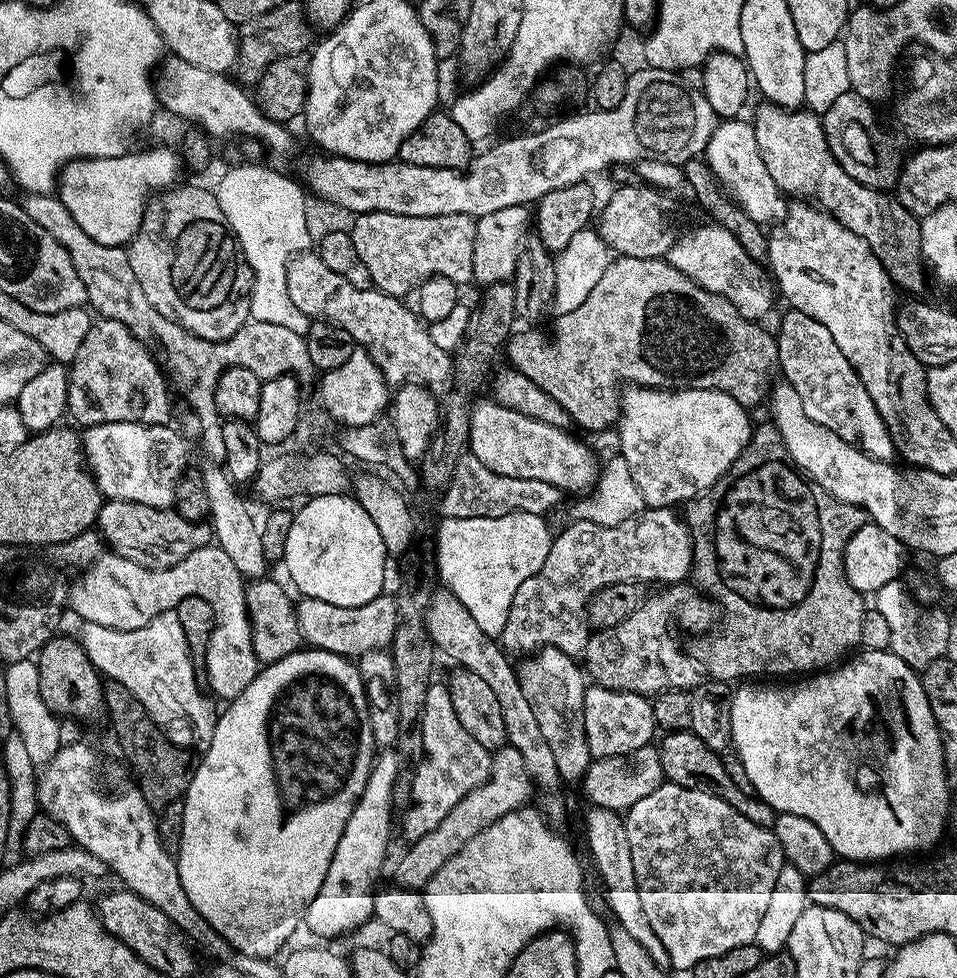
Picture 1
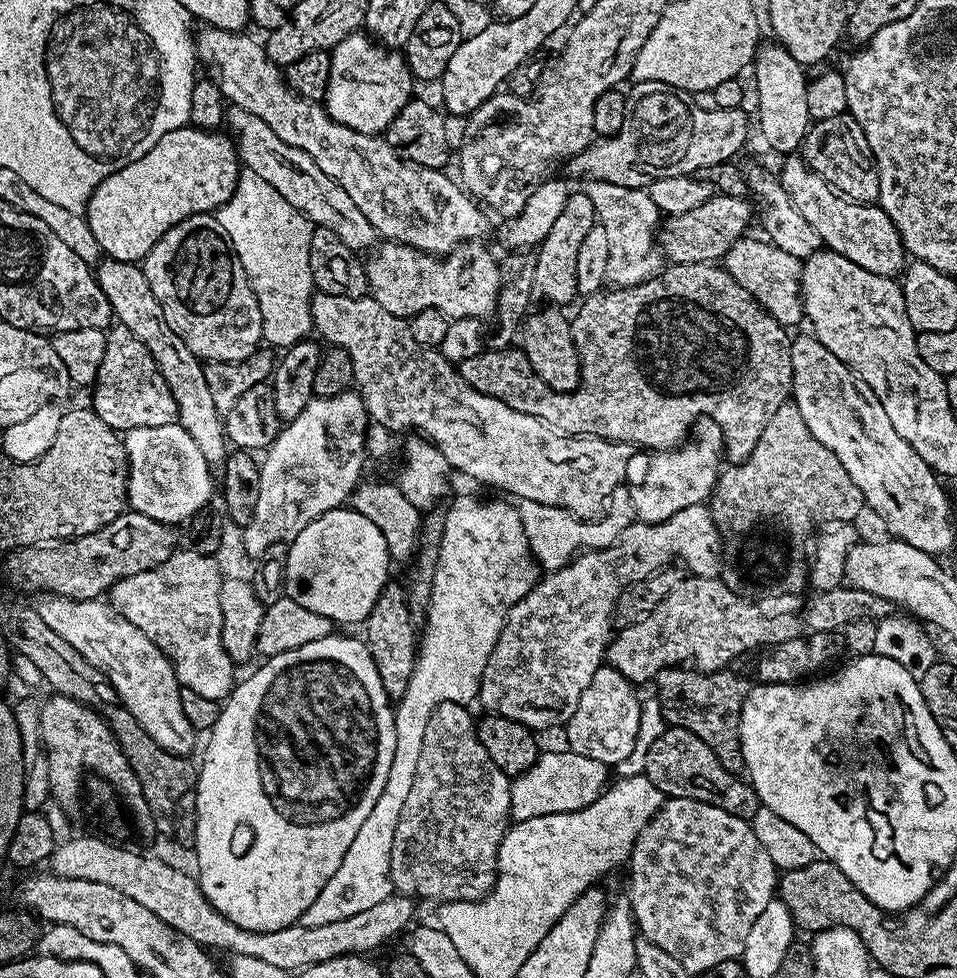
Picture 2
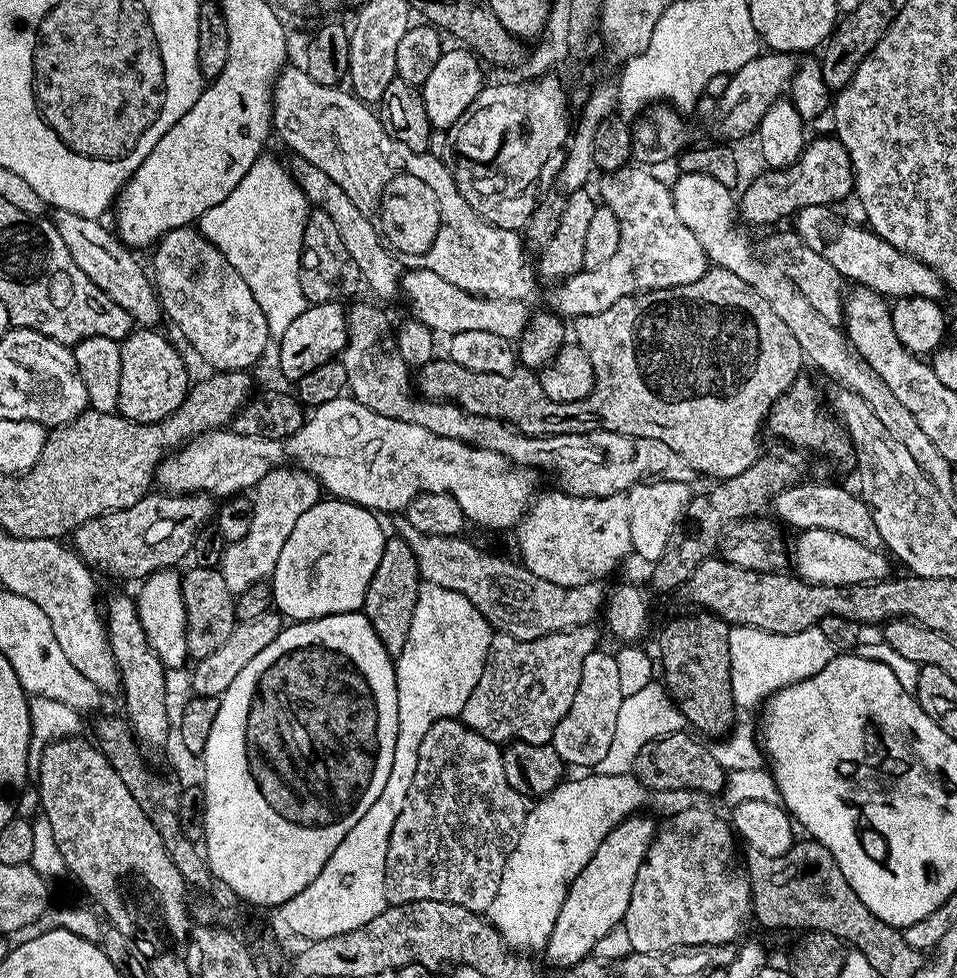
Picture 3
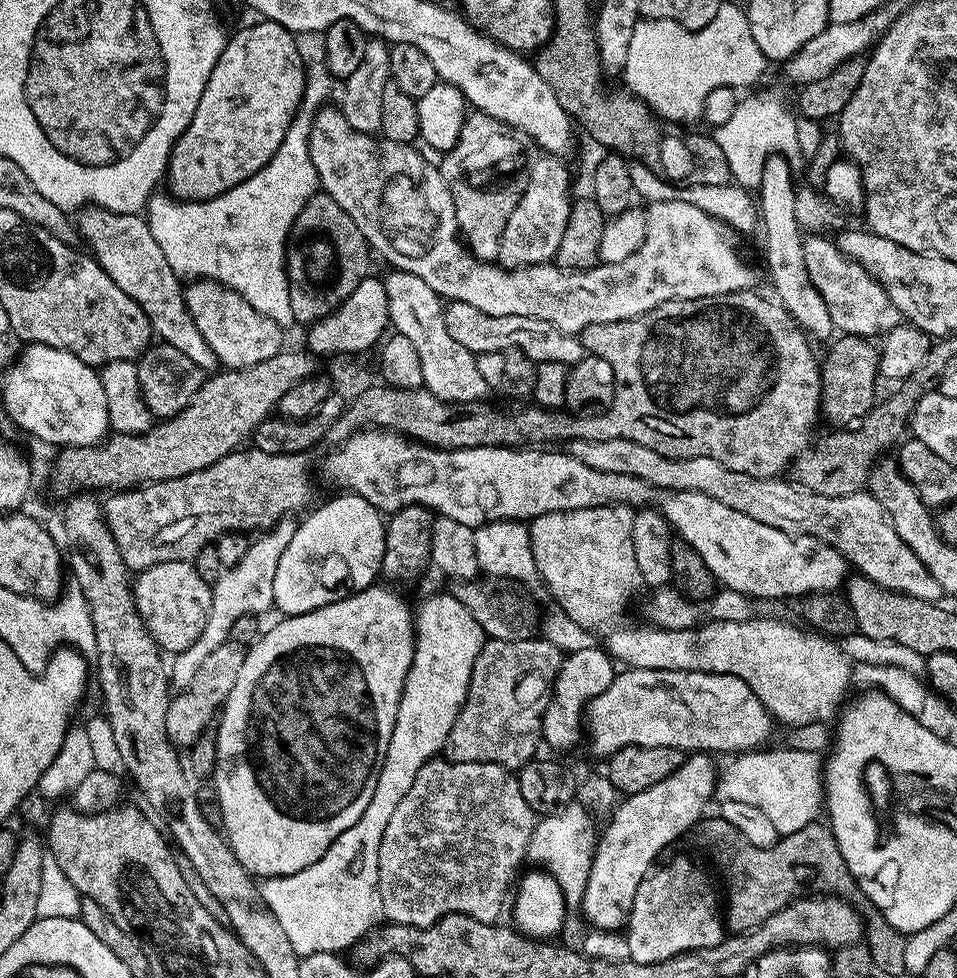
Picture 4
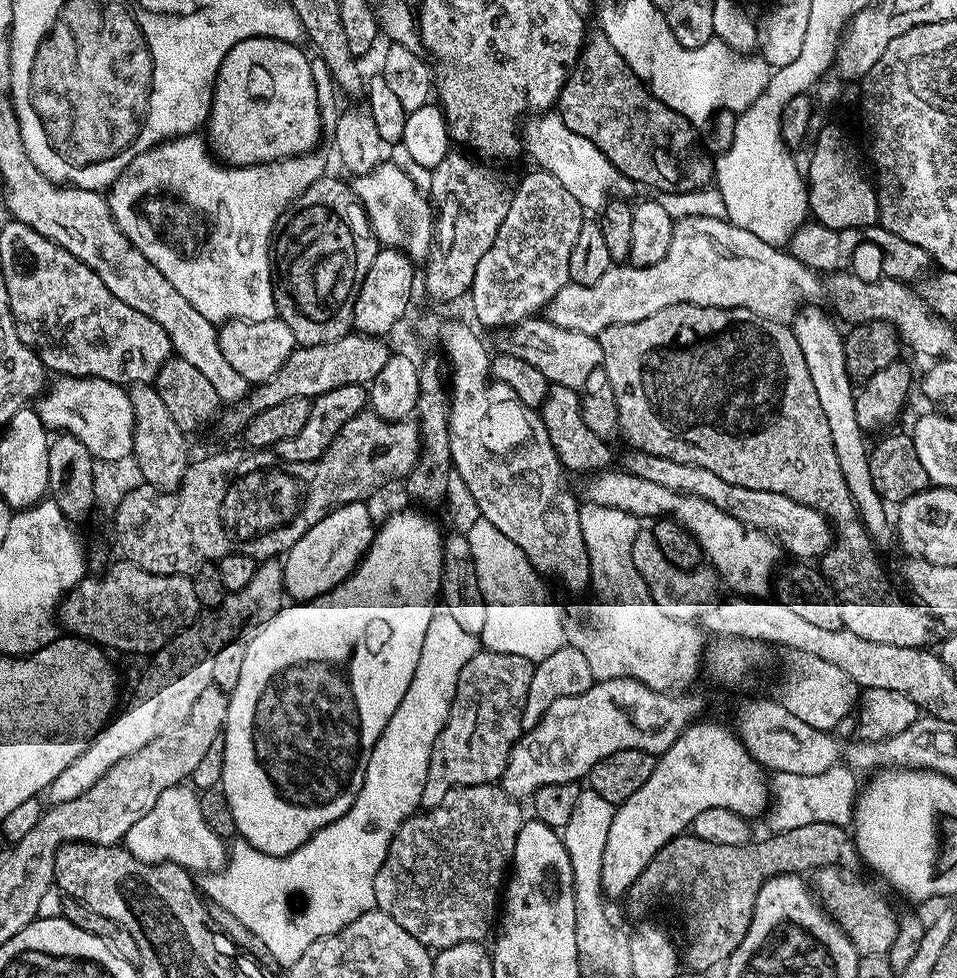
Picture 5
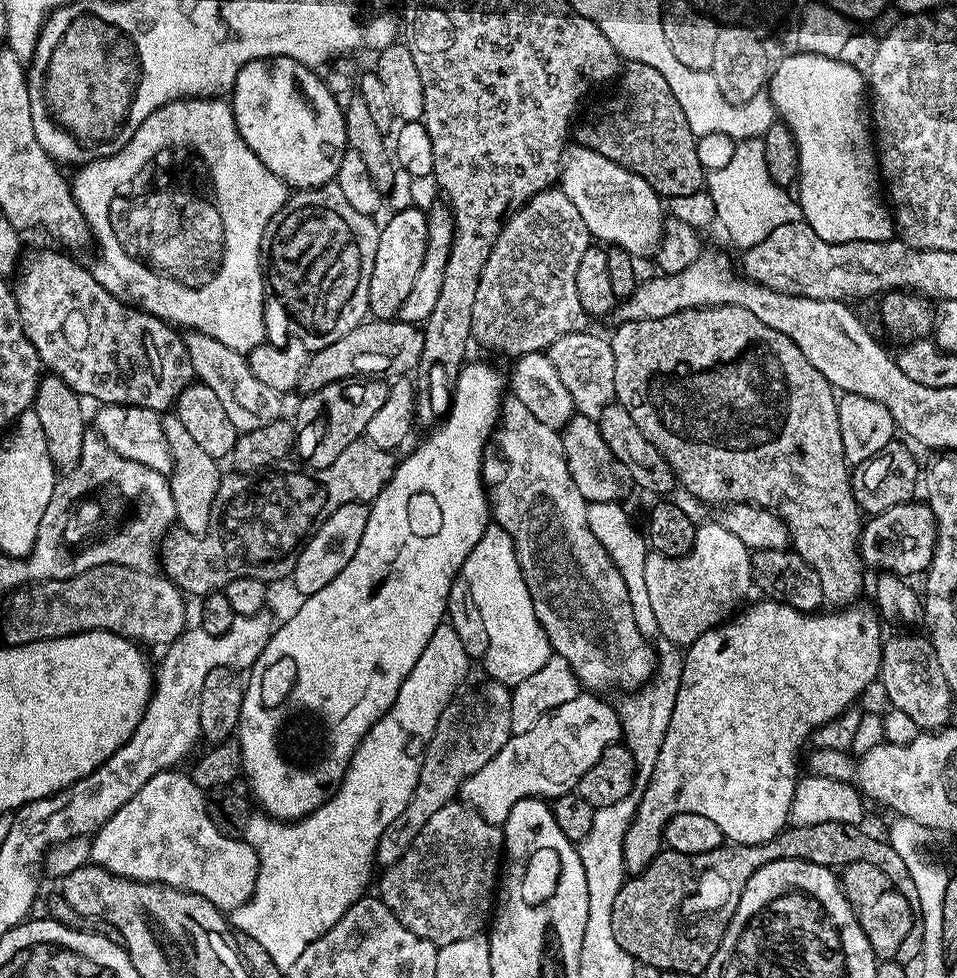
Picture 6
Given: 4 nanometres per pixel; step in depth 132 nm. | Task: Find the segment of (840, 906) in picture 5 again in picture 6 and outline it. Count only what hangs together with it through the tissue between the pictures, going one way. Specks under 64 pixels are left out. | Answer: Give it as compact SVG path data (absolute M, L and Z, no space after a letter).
M855 860L843 865L838 879L877 957L892 958L914 926L914 904L880 868L870 860Z

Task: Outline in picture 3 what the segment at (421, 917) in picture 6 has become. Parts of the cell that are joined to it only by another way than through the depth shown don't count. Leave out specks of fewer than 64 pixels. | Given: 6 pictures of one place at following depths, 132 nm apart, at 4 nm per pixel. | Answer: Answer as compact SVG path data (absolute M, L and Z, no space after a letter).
M455 718L447 720L438 720L430 726L430 730L426 730L426 738L422 738L422 746L418 746L418 770L414 774L414 782L410 786L410 794L406 794L406 806L402 806L402 814L398 814L398 818L394 822L394 830L390 834L390 842L386 850L386 870L384 871L384 889L386 890L386 898L389 905L393 904L409 904L410 902L418 902L419 900L433 900L434 902L450 902L458 906L466 906L466 910L487 913L488 908L494 902L494 894L498 894L498 882L502 882L502 870L506 866L506 862L510 858L510 854L514 850L514 846L518 842L518 838L522 834L522 826L524 820L528 817L528 808L526 807L525 797L518 794L518 790L514 790L514 786L510 786L510 782L506 782L506 770L502 766L502 758L504 757L501 745L495 744L492 740L482 738L482 734L478 734L474 730L470 730L464 725L464 721Z

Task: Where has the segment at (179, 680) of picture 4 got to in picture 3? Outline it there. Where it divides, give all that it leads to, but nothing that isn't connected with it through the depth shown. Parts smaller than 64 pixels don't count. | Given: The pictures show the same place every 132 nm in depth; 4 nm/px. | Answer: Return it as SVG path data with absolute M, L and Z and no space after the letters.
M295 466L275 468L266 474L255 486L252 496L254 518L250 521L250 531L246 538L228 544L220 557L218 565L222 578L226 578L226 586L234 594L239 594L256 583L267 581L278 566L278 554L282 554L282 546L286 546L286 538L290 538L290 530L294 530L298 518L310 510L310 506L319 504L322 499L320 481L315 480L309 472Z

